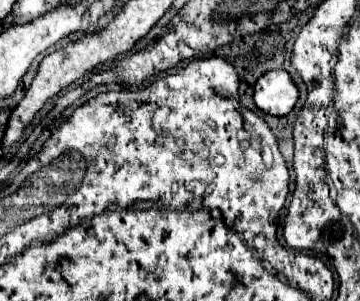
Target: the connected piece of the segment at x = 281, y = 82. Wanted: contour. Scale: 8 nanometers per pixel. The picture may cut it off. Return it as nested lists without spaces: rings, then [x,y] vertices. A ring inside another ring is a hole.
[[[270,70],[254,86],[256,106],[272,116],[286,116],[298,100],[298,88],[286,70]]]

